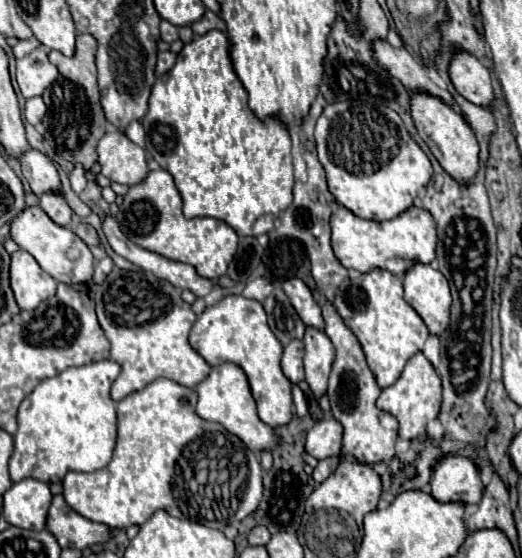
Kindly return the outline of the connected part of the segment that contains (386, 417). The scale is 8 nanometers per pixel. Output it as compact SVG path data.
M324 300L322 316L326 322L324 332L336 350L336 358L332 362L332 372L330 372L328 398L330 398L334 418L344 428L342 448L346 454L352 454L362 464L390 462L394 456L394 446L396 446L396 438L398 438L398 420L392 414L376 408L376 398L380 396L380 388L374 380L374 374L370 372L370 368L366 364L366 358L364 358L358 338L344 324L342 316L338 314L338 310L334 308L332 302Z

